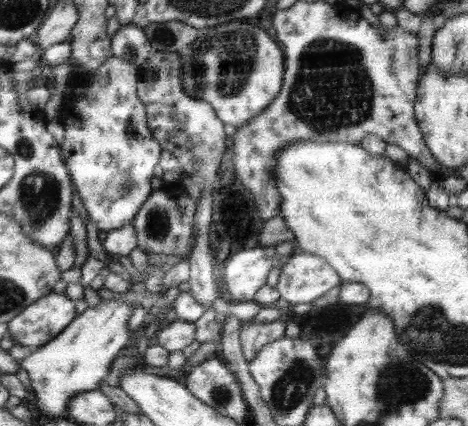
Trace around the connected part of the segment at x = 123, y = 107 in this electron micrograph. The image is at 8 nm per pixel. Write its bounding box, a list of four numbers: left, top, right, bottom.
[60,56,162,232]

